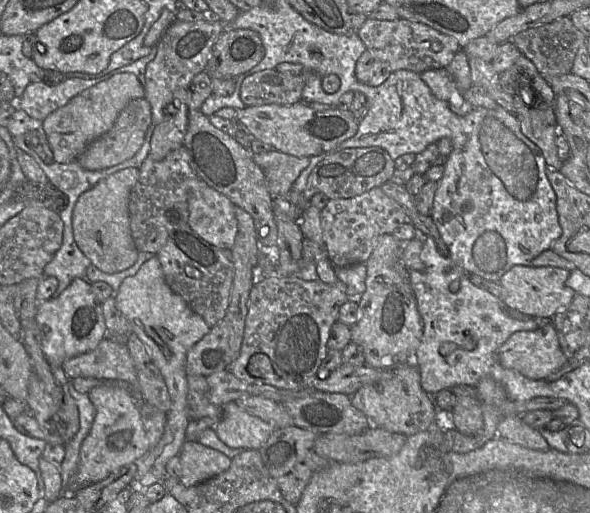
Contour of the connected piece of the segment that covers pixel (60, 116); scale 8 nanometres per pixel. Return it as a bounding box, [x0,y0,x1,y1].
[42,73,144,163]

